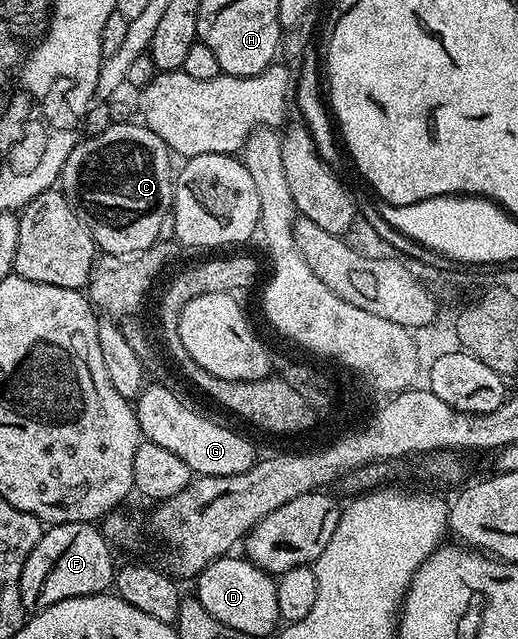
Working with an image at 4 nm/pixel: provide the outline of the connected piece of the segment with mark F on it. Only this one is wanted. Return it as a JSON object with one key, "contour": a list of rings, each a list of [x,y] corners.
{"contour":[[[91,522],[48,526],[22,568],[20,595],[25,611],[45,610],[62,600],[105,593],[114,582],[112,554],[113,547]]]}

